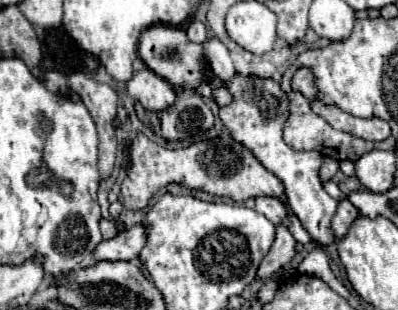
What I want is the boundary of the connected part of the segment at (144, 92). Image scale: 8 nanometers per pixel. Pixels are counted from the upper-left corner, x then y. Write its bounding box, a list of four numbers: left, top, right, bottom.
[127,68,177,112]

